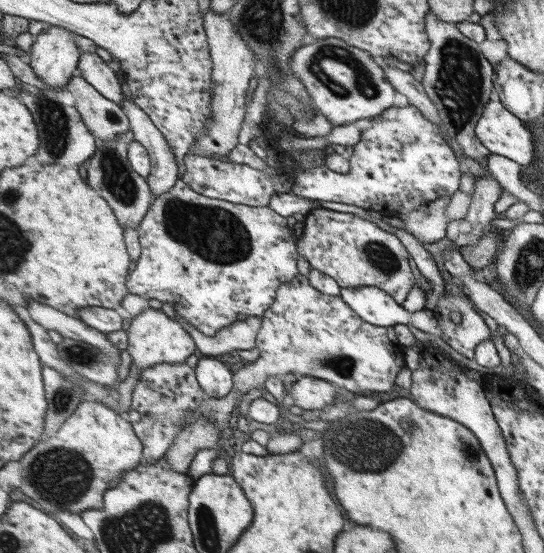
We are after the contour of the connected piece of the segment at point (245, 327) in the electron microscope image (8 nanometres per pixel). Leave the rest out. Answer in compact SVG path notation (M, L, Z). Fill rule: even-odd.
M182 315L177 318L194 335L201 357L215 357L218 354L230 354L234 350L252 350L258 347L259 334L265 323L263 317L249 316L227 326L216 336L208 336Z

